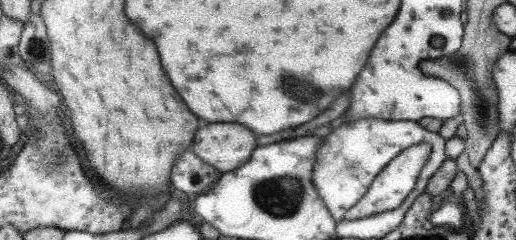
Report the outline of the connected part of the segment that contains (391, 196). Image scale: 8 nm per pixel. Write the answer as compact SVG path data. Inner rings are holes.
M427 141L421 142L421 144L414 144L403 150L398 156L391 160L379 174L377 174L373 182L371 182L371 186L369 186L365 196L359 199L355 206L351 206L351 208L345 212L343 220L357 220L369 215L387 212L387 210L395 210L395 208L407 198L411 190L413 190L419 178L419 172L426 167L431 153L432 146L430 143L427 143Z

